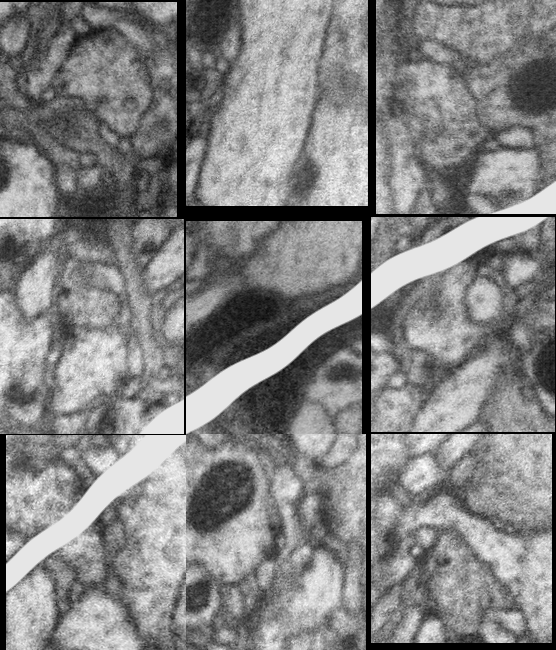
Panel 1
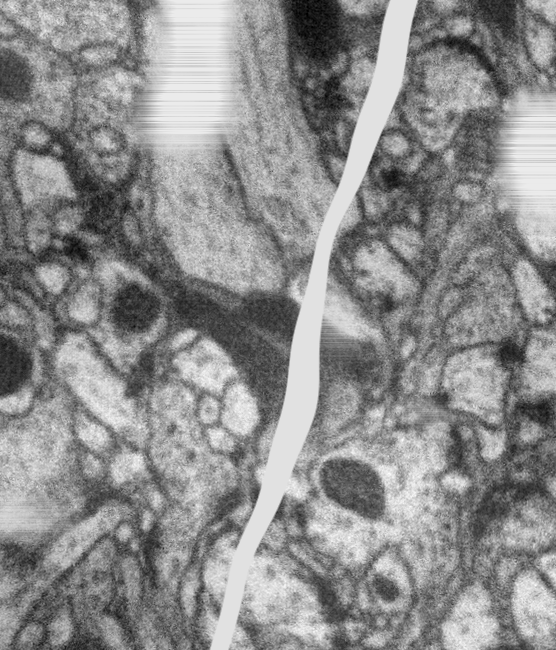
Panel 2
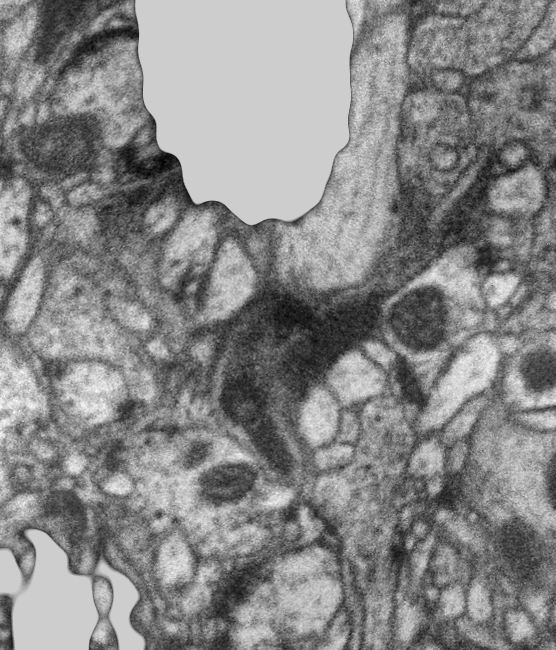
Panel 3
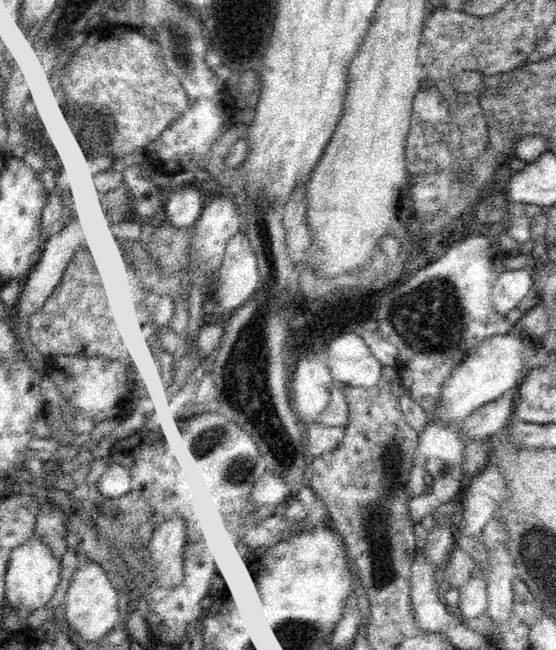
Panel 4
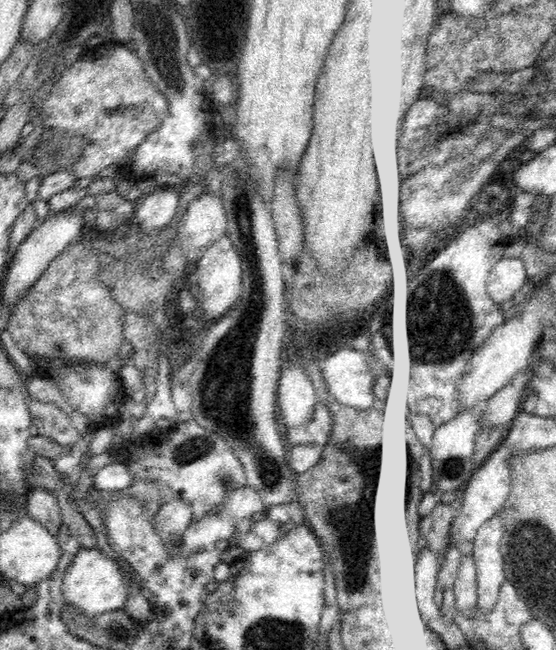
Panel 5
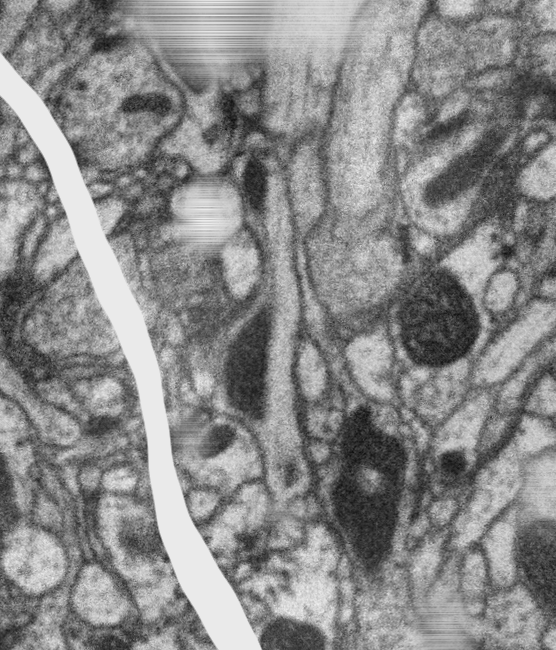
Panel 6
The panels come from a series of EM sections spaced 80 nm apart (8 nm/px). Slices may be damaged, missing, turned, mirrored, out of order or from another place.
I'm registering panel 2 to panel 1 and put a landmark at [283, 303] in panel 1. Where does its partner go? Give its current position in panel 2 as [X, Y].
[249, 307]

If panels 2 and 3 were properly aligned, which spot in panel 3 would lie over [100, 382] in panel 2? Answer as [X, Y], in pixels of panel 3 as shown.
[448, 386]

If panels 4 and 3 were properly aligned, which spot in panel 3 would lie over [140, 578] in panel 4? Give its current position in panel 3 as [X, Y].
[146, 575]

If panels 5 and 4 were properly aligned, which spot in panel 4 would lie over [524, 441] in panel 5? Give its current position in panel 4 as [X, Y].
[521, 448]

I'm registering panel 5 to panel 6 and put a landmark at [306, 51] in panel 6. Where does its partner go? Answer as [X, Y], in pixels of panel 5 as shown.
[283, 67]

